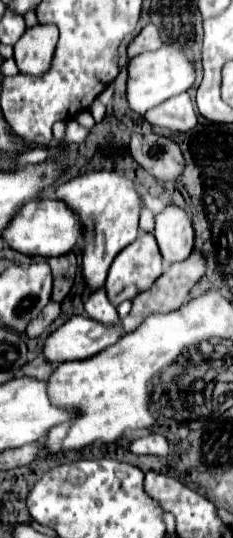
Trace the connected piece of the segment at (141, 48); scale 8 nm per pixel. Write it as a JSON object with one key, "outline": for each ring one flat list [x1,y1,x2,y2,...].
{"outline":[[148,24,138,36,134,36,128,46,126,46,126,52,128,52,128,58,132,56,138,56,146,50,158,50,162,46,162,40,160,40,160,34,156,30,156,26]]}

